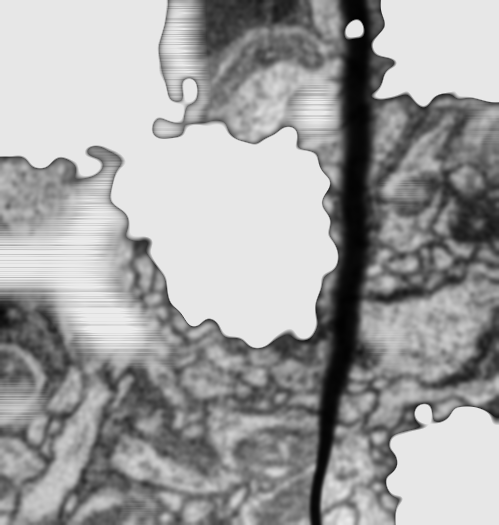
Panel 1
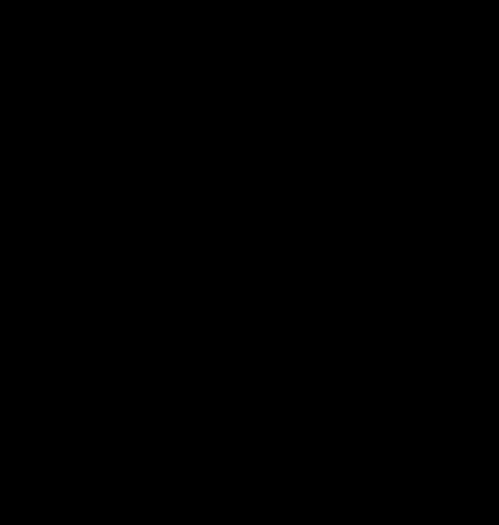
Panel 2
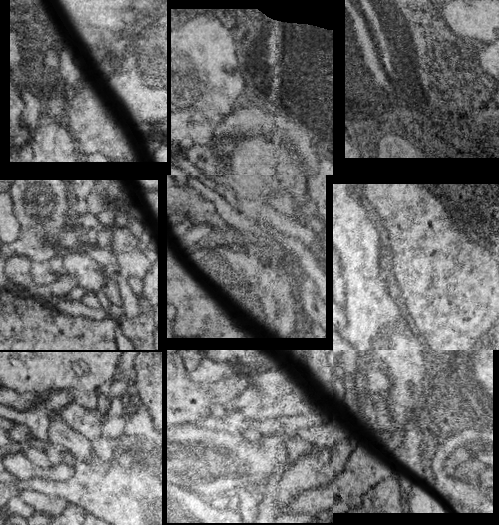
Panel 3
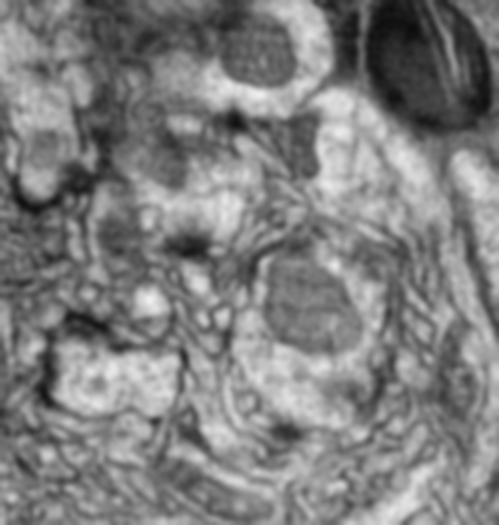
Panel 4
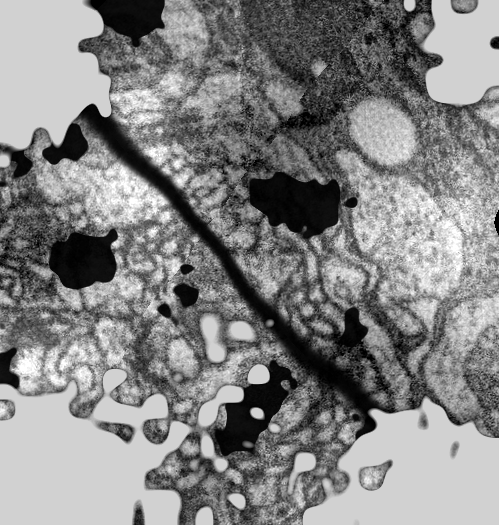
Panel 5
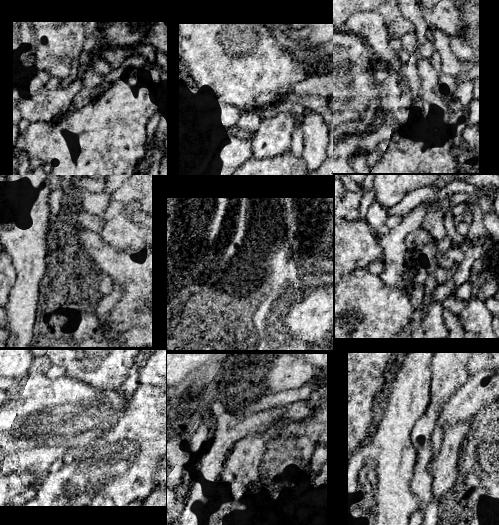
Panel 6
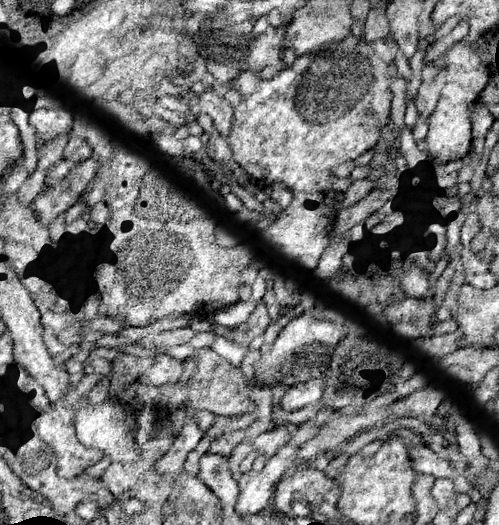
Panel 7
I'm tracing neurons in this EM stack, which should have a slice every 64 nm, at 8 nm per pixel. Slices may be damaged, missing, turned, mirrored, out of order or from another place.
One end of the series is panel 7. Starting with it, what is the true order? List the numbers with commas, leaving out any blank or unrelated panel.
7, 5, 4, 3, 1, 6

